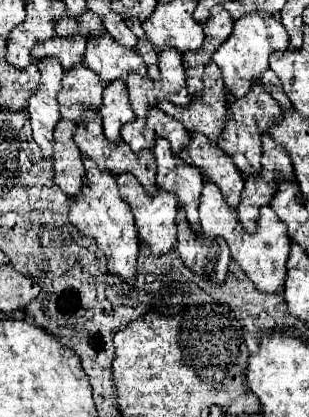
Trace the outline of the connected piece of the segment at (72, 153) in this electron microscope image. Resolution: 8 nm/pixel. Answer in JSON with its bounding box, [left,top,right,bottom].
[54,119,86,197]

